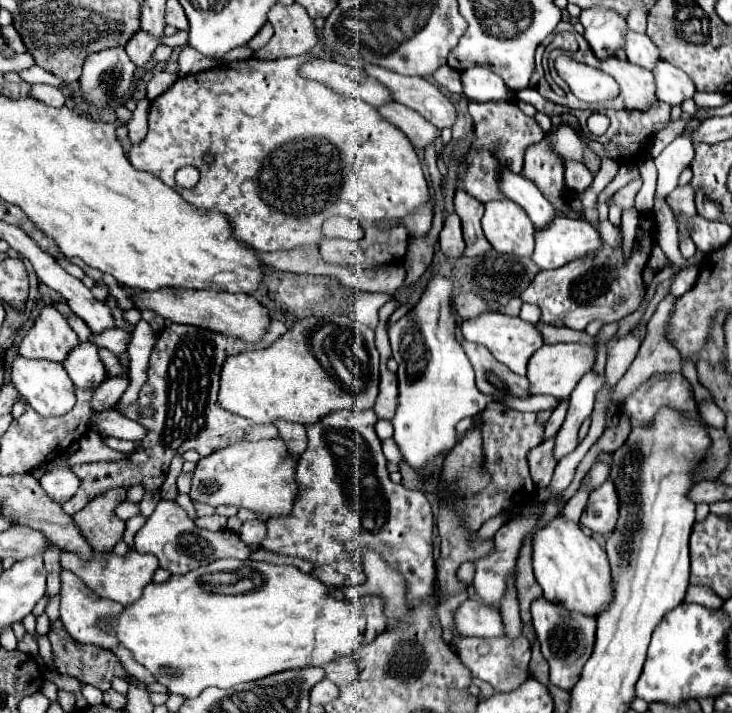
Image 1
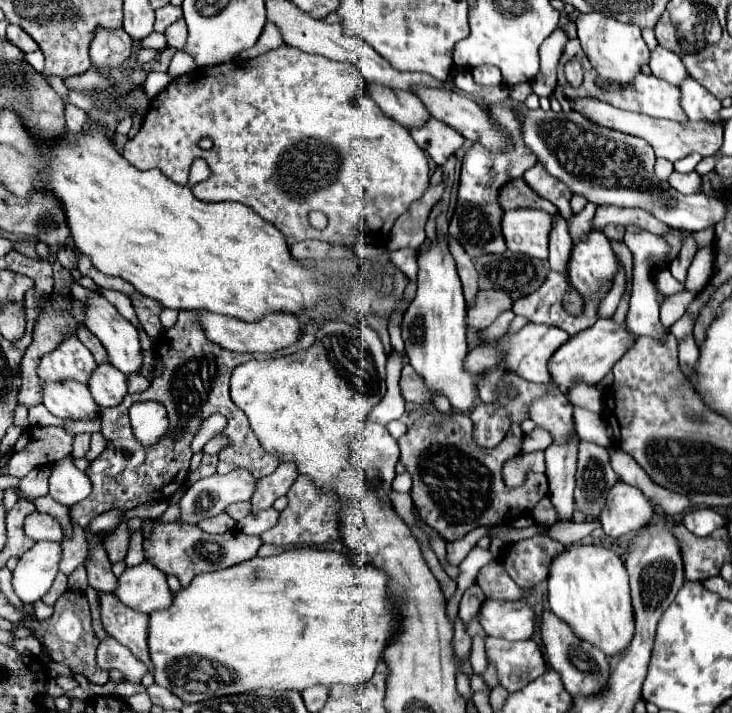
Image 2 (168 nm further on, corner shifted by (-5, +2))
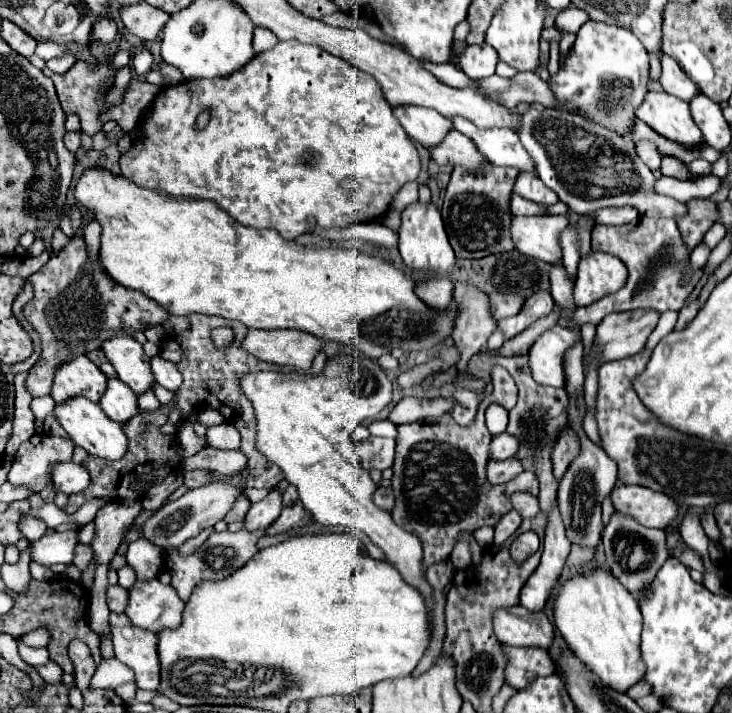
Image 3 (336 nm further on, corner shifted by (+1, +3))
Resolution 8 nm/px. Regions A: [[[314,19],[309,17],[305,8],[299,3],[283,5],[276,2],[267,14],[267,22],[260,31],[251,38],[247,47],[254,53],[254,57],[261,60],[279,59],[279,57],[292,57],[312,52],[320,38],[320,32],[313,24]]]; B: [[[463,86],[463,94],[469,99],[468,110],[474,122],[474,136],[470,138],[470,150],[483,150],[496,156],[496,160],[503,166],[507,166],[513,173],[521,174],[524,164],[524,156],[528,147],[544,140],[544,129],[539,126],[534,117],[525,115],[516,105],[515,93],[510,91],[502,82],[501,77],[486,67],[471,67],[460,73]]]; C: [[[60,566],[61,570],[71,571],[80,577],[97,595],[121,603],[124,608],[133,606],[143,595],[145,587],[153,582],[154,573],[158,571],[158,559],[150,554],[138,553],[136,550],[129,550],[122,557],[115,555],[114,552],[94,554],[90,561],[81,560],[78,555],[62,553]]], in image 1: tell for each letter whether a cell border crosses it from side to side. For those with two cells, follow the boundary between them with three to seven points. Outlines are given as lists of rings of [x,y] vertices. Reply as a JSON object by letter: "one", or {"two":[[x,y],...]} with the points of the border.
{"A":{"two":[[267,22],[271,25],[273,34],[266,45],[254,54]]},"B":{"two":[[514,99],[486,102],[471,100],[469,102]]},"C":"one"}

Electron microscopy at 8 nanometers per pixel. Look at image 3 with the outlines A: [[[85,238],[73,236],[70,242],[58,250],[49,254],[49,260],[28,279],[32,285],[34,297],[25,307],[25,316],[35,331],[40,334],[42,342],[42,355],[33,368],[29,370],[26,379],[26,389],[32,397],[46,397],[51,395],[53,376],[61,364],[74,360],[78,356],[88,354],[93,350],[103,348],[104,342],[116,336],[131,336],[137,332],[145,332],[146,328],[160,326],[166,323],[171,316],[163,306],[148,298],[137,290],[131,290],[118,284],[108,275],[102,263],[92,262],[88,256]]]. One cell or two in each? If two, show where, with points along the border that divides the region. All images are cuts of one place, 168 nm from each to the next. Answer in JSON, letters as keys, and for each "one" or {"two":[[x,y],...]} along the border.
{"A":"one"}

